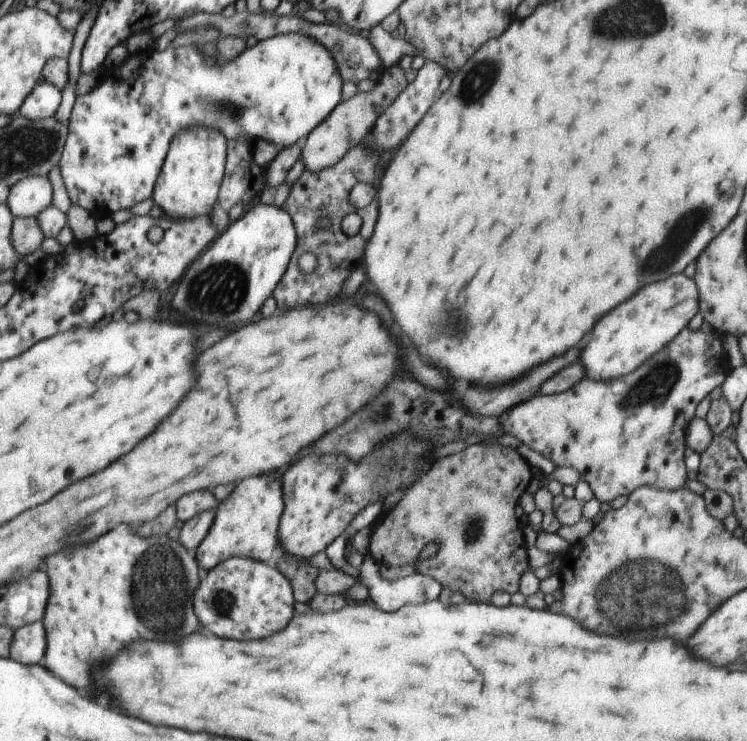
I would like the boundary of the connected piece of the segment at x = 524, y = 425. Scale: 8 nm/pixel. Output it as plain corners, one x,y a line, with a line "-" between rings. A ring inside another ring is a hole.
686,327
666,348
626,376
611,381
588,378
565,392
538,393
510,407
498,416
498,420
504,433
516,436
522,444
554,462
556,467
576,468
601,503
612,502
617,496
629,496
641,486
653,486
658,490
681,489
689,471
684,460
687,428
695,417
696,406
726,380
729,370
722,338
712,331
705,333

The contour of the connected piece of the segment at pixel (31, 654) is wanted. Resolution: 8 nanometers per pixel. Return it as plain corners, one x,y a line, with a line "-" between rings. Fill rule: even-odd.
43,621
33,622
15,630
10,645
10,656
16,658
16,662
36,664
44,658
46,646
47,640

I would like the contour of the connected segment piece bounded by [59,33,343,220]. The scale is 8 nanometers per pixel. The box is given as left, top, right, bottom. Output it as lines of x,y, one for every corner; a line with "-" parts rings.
282,33
272,38
258,41
255,46
245,49
234,60
226,61
221,59
219,63
212,64
212,66
206,64
206,60
204,60
205,55
202,49
198,47
198,45
194,44
180,46
179,48
169,46
163,52
130,54
122,66
113,67
111,77
104,78
88,94
77,95
69,118
68,126
70,132
66,140
66,148
63,150
62,160
59,162
60,174
72,205
85,208
97,220
112,215
112,212
116,212
116,210
128,210
134,204
138,204
142,200
148,200
152,196
152,188
155,188
156,178
159,178
158,174
162,170
164,160
170,148
170,142
172,142
172,138
180,130
188,130
192,126
208,126
208,128
220,130
227,140
241,139
252,142
255,139
262,138
262,140
268,140
268,142
275,144
278,149
283,149
284,147
303,142
316,126
328,118
328,115
341,101
343,80
340,76
340,70
336,66
336,60
332,58
332,54
320,42
316,42
316,38
310,38
306,34

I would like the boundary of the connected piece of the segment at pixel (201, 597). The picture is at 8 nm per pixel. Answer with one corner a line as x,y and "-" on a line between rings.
232,557
220,562
214,569
208,570
206,578
198,582
194,606
196,614
200,614
200,622
204,622
204,626
218,638
262,640
280,632
290,622
290,618
294,616
294,602
290,582
276,567
272,568
252,558

